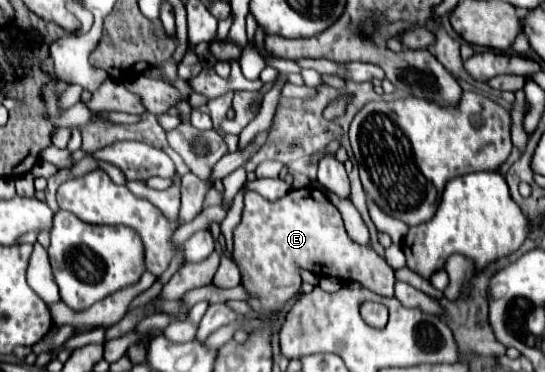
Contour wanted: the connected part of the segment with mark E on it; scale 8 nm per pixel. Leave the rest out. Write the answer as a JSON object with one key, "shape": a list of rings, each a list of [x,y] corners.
{"shape":[[[291,189],[285,197],[279,201],[267,201],[255,191],[245,191],[245,207],[241,213],[241,223],[233,231],[233,259],[237,267],[241,269],[243,275],[243,285],[247,291],[253,293],[253,299],[249,305],[253,311],[265,311],[269,313],[271,309],[277,309],[285,305],[285,301],[299,289],[299,279],[301,271],[311,271],[319,277],[337,277],[345,283],[357,282],[363,287],[371,289],[377,295],[391,297],[393,295],[393,285],[395,285],[395,273],[387,265],[383,257],[379,257],[371,247],[363,247],[353,243],[343,227],[341,215],[337,207],[327,199],[327,195],[321,189]]]}

